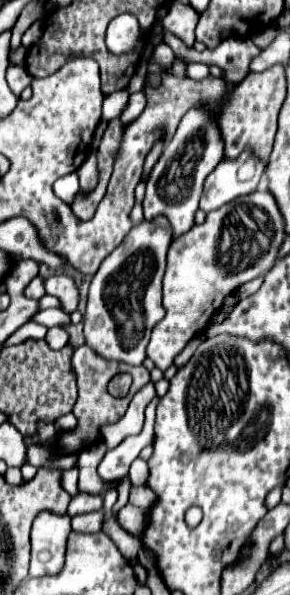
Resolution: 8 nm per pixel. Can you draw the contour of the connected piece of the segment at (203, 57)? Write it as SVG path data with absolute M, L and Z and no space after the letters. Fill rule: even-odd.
M163 29L164 41L171 47L176 57L191 62L219 65L225 71L225 81L235 85L249 73L249 63L261 53L261 49L249 37L229 37L215 51L205 49L198 52L189 49L175 35Z

